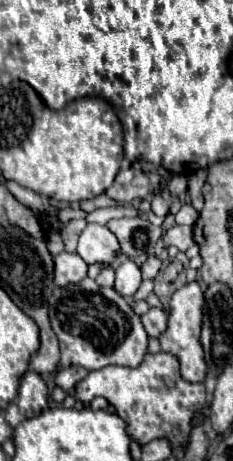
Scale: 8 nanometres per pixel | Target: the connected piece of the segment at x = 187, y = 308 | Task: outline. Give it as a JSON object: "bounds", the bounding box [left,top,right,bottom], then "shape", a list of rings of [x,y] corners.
{"bounds":[159,281,209,383],"shape":[[[197,281],[183,285],[181,289],[177,289],[169,301],[169,317],[167,317],[167,329],[165,333],[161,333],[159,343],[161,343],[161,351],[173,353],[179,363],[181,363],[181,375],[183,379],[197,383],[197,381],[205,381],[209,367],[205,365],[205,355],[203,355],[203,347],[199,343],[199,333],[201,333],[201,323],[203,323],[203,307],[205,307],[205,297],[203,291],[199,287]]]}

